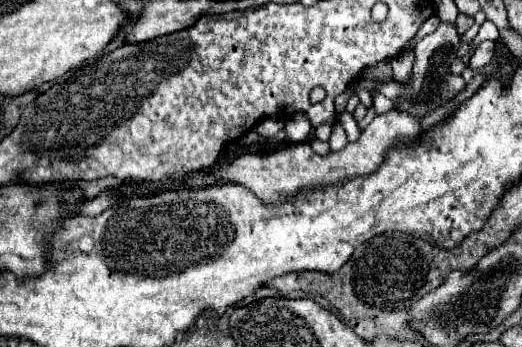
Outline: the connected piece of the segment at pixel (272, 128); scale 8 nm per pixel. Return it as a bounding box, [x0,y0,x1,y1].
[254,119,284,139]

